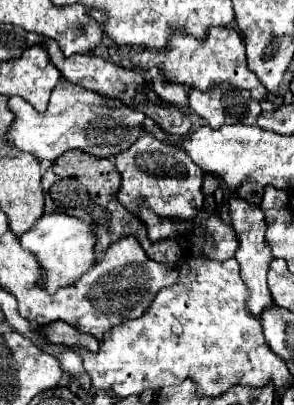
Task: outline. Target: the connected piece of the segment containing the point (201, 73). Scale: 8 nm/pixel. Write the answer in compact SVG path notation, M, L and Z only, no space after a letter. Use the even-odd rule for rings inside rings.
M209 27L203 41L189 37L183 33L183 29L171 29L167 47L159 53L153 53L149 49L135 53L131 57L131 63L139 71L149 71L149 73L163 73L167 81L175 81L179 85L187 87L197 87L201 91L207 91L213 83L231 83L241 89L249 89L257 101L263 101L267 97L267 89L261 85L261 81L251 75L247 69L247 59L245 59L245 45L241 41L241 35L233 27Z

